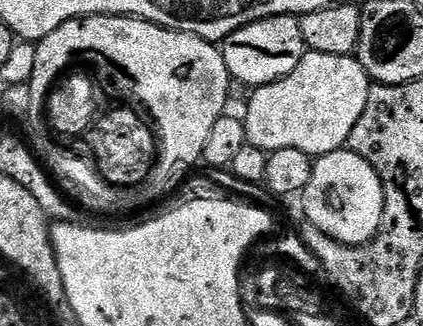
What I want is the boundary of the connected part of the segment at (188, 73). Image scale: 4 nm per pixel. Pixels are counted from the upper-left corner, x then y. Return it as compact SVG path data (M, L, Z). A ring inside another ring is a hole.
M84 16L80 20L64 22L52 30L52 34L37 41L36 45L36 64L29 80L32 99L36 103L48 100L56 81L67 71L65 68L73 60L79 60L94 68L93 75L103 89L115 88L118 92L127 92L150 111L149 119L156 129L160 148L168 152L168 161L175 159L188 162L191 166L197 165L202 158L204 142L208 142L208 133L227 111L226 99L230 96L232 85L230 71L222 57L221 47L199 36L139 20L137 16Z

